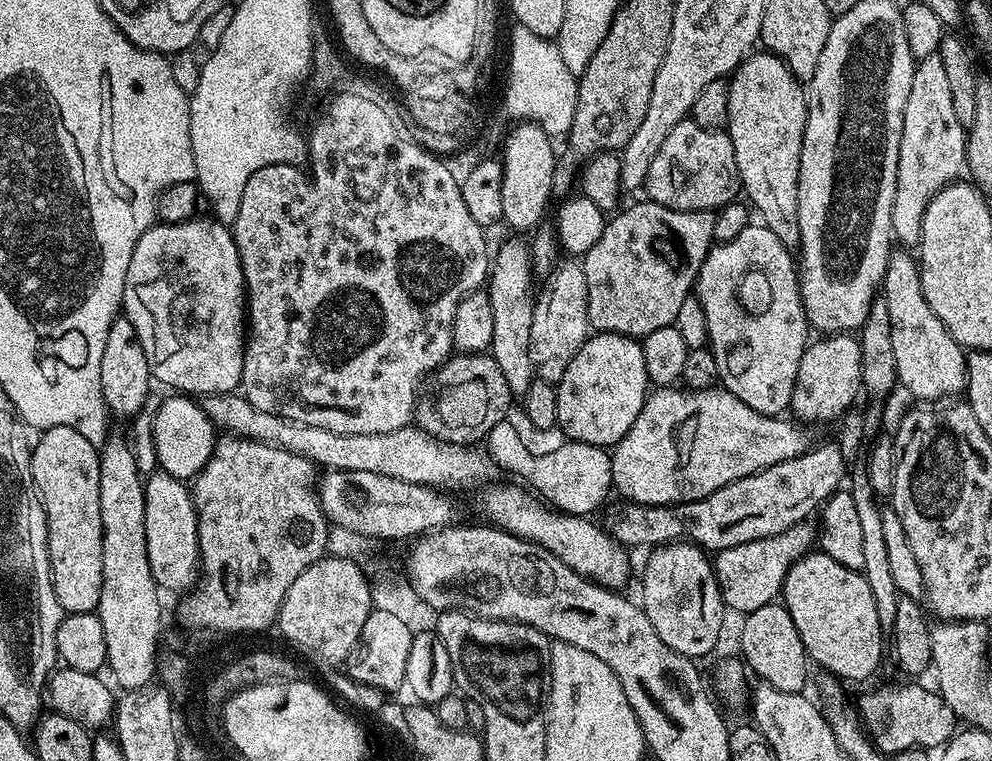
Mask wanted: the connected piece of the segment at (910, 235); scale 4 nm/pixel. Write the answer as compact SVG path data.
M937 54L917 60L914 82L910 82L910 98L906 98L906 114L902 118L902 142L898 150L898 178L894 190L894 210L890 210L892 234L899 243L900 240L904 243L901 245L919 245L927 207L930 206L937 192L940 192L947 184L953 183L959 177L956 176L959 172L965 171L965 139L966 125L958 122L954 114L954 98L950 98L950 86L946 69L942 66L942 58Z

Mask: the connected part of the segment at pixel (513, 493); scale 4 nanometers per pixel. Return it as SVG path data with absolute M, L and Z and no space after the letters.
M493 483L479 493L480 512L489 525L495 525L502 531L552 551L570 570L576 571L587 580L592 580L604 588L623 589L623 584L628 580L629 553L625 545L608 535L597 521L595 524L595 519L558 512L519 483L500 483Z

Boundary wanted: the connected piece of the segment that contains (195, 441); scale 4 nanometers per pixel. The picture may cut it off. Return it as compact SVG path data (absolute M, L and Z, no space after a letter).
M168 394L152 420L150 435L159 471L188 482L204 469L212 456L218 439L218 429L191 395Z

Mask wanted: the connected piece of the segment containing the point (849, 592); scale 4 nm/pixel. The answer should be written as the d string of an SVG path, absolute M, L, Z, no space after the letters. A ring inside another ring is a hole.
M813 550L804 556L790 570L784 579L782 593L784 608L794 618L802 646L808 652L813 665L821 664L825 673L846 680L868 680L880 668L880 659L886 656L886 634L878 622L878 606L874 606L874 594L870 594L870 582L866 582L863 572L855 572L842 562L834 562L825 552Z

